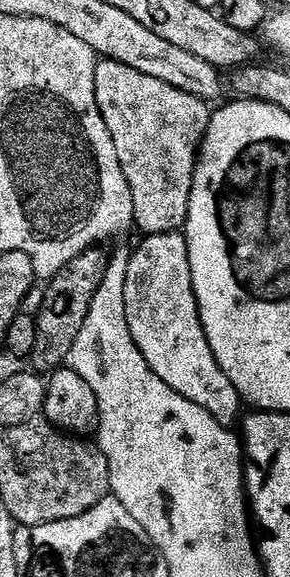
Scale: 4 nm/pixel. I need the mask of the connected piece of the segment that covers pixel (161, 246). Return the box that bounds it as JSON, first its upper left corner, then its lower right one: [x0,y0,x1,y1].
[124,231,244,428]

